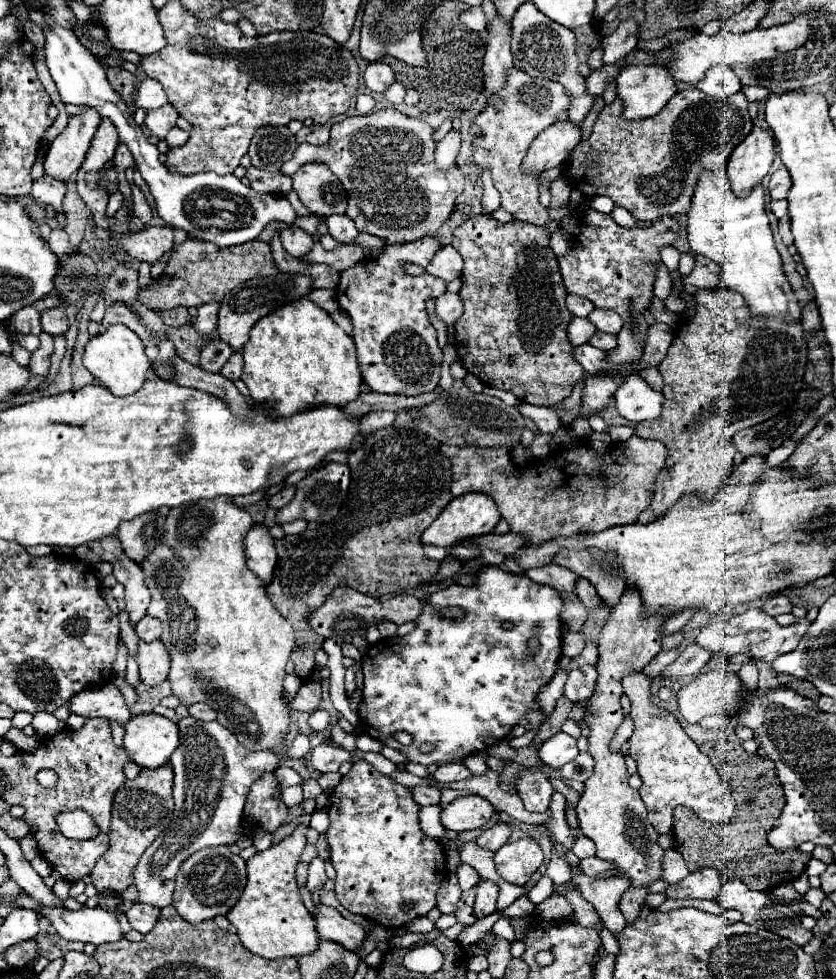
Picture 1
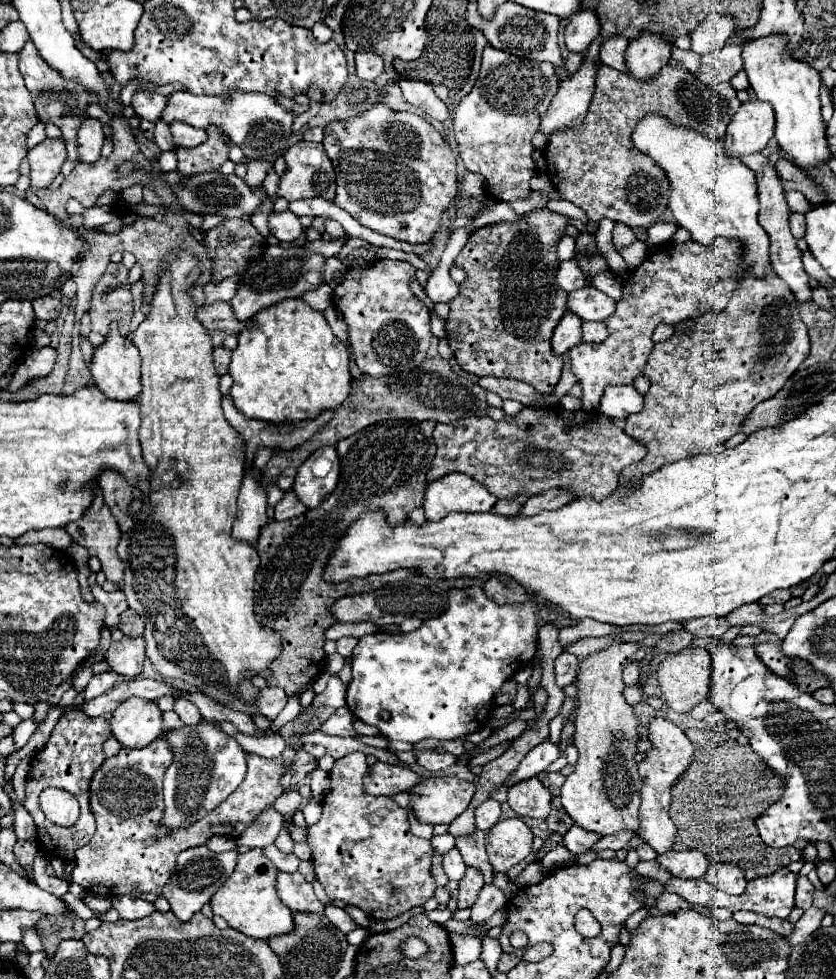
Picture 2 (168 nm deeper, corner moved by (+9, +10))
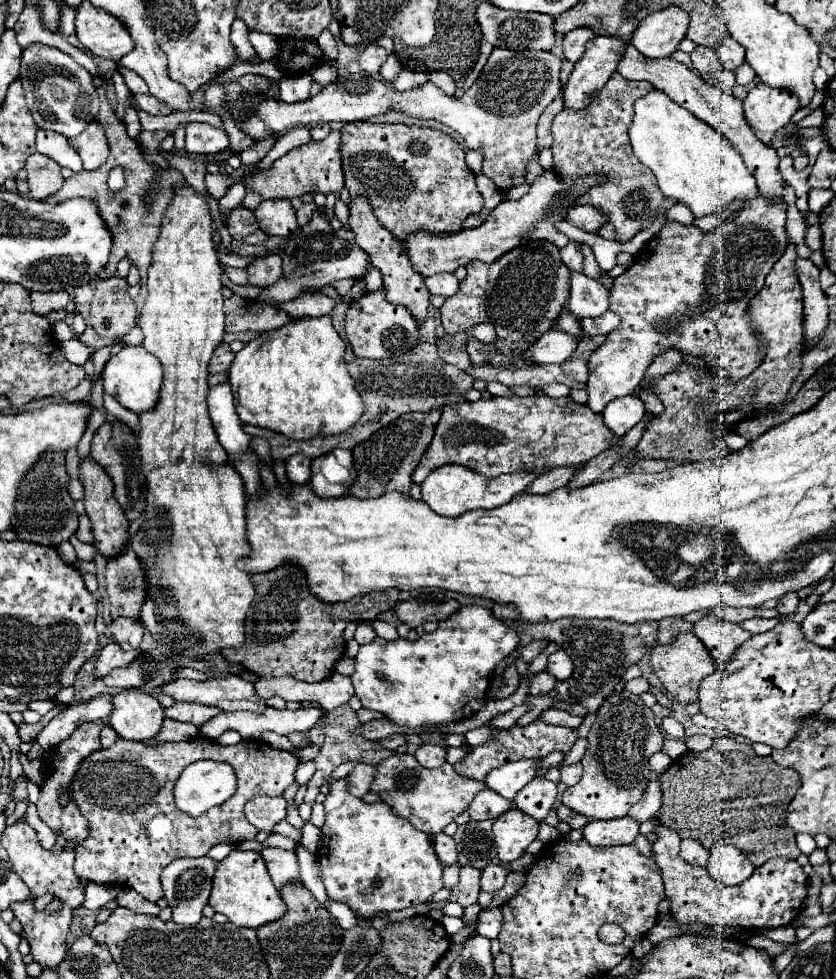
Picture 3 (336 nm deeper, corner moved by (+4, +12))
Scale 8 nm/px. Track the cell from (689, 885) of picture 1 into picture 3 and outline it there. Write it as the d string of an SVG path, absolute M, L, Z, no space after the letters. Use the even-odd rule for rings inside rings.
M683 839L681 841L681 851L679 855L691 863L691 865L701 865L701 867L707 867L707 861L709 861L709 851L695 839Z

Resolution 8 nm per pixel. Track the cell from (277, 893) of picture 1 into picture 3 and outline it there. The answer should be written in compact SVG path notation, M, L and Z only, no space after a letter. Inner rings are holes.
M233 849L223 861L217 863L209 905L215 909L215 913L223 913L231 923L251 929L259 929L261 925L285 915L285 903L279 889L271 883L267 867L257 851Z

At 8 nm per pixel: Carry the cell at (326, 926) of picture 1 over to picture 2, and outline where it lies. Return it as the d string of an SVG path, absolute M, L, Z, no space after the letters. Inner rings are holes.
M278 873L278 895L294 913L324 915L324 903L318 901L312 883L300 873Z

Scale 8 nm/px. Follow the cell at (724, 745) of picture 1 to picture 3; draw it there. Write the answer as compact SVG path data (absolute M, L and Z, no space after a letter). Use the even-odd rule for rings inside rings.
M723 737L717 739L713 747L707 751L689 751L675 759L673 765L665 773L661 773L659 781L663 785L663 805L657 813L657 819L661 825L677 831L681 839L691 837L699 841L705 849L715 847L715 841L727 841L735 845L739 851L743 851L755 867L763 865L767 859L777 855L797 859L797 855L801 853L795 843L795 835L787 835L787 827L783 827L783 815L787 815L787 807L795 797L801 779L799 775L795 775L795 771L777 765L771 757L759 757L747 745L729 747L729 743L725 743Z

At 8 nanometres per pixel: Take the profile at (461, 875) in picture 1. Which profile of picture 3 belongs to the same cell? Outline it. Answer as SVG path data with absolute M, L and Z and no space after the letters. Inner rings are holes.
M437 833L431 837L433 841L433 849L437 853L437 857L445 863L445 865L453 865L457 863L457 851L455 851L455 841L453 837L445 835L445 833Z

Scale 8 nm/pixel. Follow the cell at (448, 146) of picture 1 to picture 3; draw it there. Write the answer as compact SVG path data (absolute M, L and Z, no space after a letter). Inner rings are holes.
M401 69L397 73L397 77L391 81L391 85L397 89L397 91L407 91L411 87L419 87L423 83L429 81L429 75L423 73L423 71L411 71L411 69Z

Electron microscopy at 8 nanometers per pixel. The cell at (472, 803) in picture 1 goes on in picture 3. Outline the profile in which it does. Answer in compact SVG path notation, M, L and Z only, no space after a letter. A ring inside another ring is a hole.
M395 753L379 761L375 765L371 783L371 791L377 793L395 815L405 817L411 825L415 825L419 831L425 831L427 835L441 833L445 825L449 825L461 811L467 809L475 793L479 793L483 787L483 781L467 779L455 773L451 763L443 763L437 769L425 769L411 753Z

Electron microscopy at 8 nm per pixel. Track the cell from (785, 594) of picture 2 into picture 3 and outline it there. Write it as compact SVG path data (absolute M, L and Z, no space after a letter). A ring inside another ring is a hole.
M791 593L791 595L783 595L783 599L779 599L777 603L777 611L779 611L779 617L785 617L785 615L791 615L799 605L799 597L797 593Z

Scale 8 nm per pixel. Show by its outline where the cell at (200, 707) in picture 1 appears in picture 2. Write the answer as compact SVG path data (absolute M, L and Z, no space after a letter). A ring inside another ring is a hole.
M176 699L174 711L180 715L180 719L182 719L186 725L194 725L194 723L198 723L198 721L202 719L198 707L192 705L192 703L186 701L186 699Z

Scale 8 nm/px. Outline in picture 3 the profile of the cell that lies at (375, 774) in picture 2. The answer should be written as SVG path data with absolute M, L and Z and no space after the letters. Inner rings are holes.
M357 763L353 767L353 771L347 775L349 793L357 795L357 797L363 797L371 787L371 777L373 777L373 767L365 765L365 763Z

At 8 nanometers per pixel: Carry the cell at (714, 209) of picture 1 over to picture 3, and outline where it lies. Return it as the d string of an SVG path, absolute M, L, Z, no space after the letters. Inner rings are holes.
M651 89L635 101L633 109L635 115L629 127L633 153L655 173L661 191L667 197L685 203L695 217L721 211L737 197L749 201L759 193L755 177L747 171L739 151L735 151L715 127L699 121L663 91Z

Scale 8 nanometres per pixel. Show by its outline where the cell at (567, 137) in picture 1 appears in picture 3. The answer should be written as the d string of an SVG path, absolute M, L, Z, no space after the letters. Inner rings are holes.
M597 35L591 43L587 43L583 57L575 63L575 69L569 75L565 87L565 107L583 109L591 103L593 95L603 89L607 79L615 73L625 45L627 43L611 35Z

